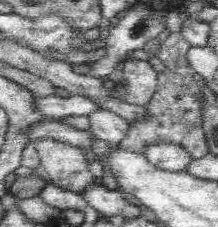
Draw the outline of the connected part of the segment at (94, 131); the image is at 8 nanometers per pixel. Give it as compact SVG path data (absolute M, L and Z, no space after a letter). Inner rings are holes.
M96 109L88 115L88 118L91 134L112 147L116 147L127 135L131 123L106 109Z

